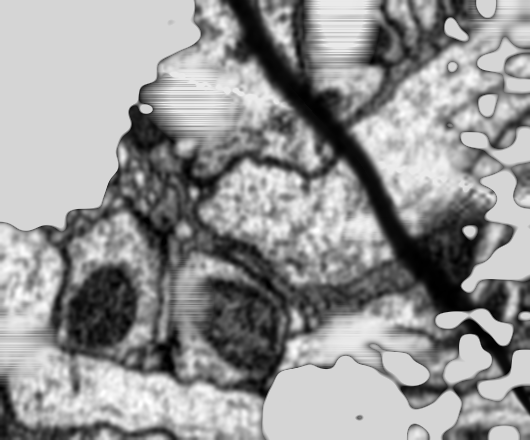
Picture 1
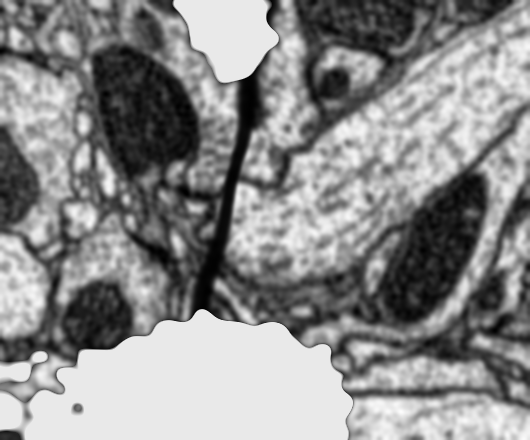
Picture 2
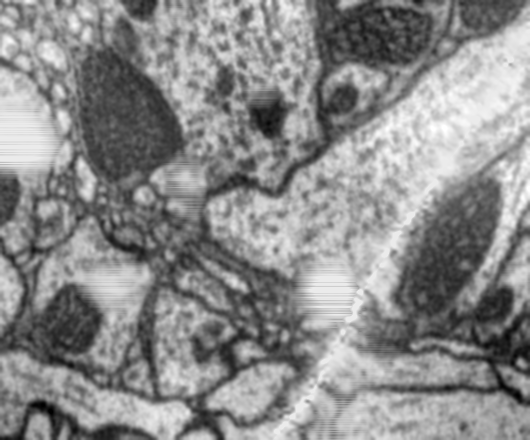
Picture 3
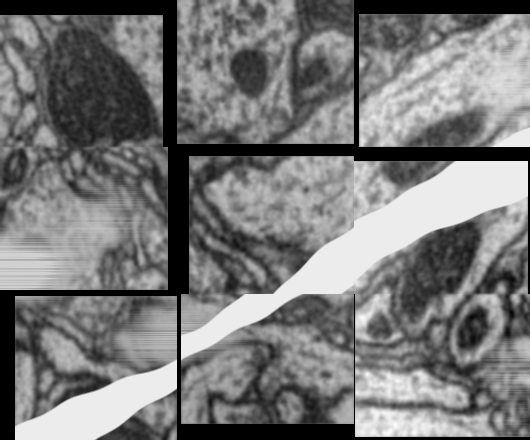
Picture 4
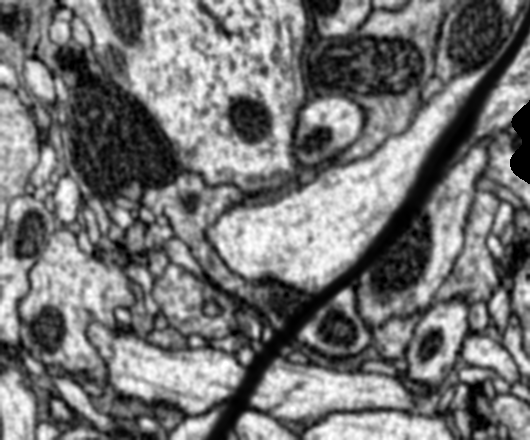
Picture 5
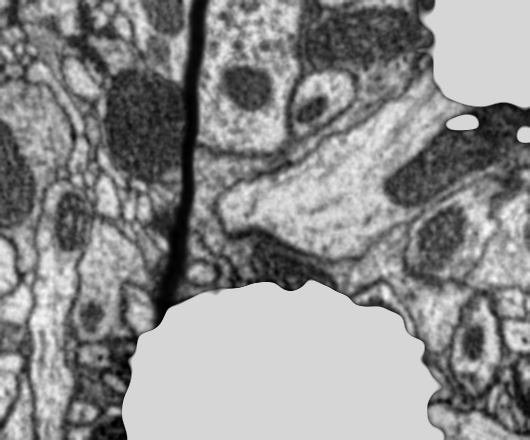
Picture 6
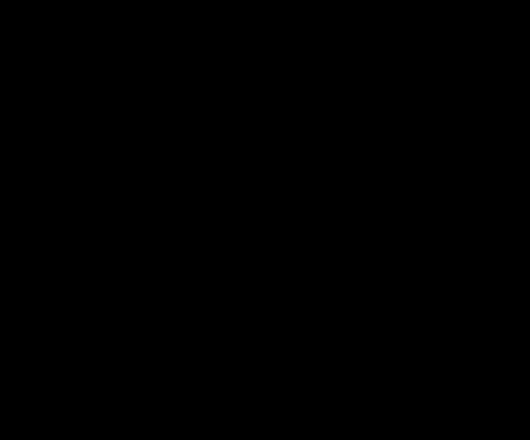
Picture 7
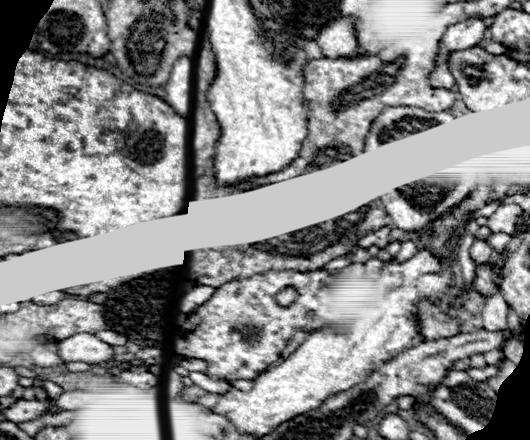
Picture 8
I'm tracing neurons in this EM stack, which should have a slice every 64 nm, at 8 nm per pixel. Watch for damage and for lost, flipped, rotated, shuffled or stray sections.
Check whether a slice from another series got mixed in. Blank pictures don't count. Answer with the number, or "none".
none

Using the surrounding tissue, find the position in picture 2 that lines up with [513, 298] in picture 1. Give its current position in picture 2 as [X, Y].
[519, 272]

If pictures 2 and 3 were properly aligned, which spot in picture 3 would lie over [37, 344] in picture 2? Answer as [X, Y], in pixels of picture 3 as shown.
[17, 346]

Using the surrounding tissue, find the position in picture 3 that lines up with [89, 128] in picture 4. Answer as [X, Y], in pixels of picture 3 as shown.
[126, 162]

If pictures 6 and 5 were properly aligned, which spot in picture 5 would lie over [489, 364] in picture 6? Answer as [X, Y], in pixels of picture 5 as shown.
[438, 378]

